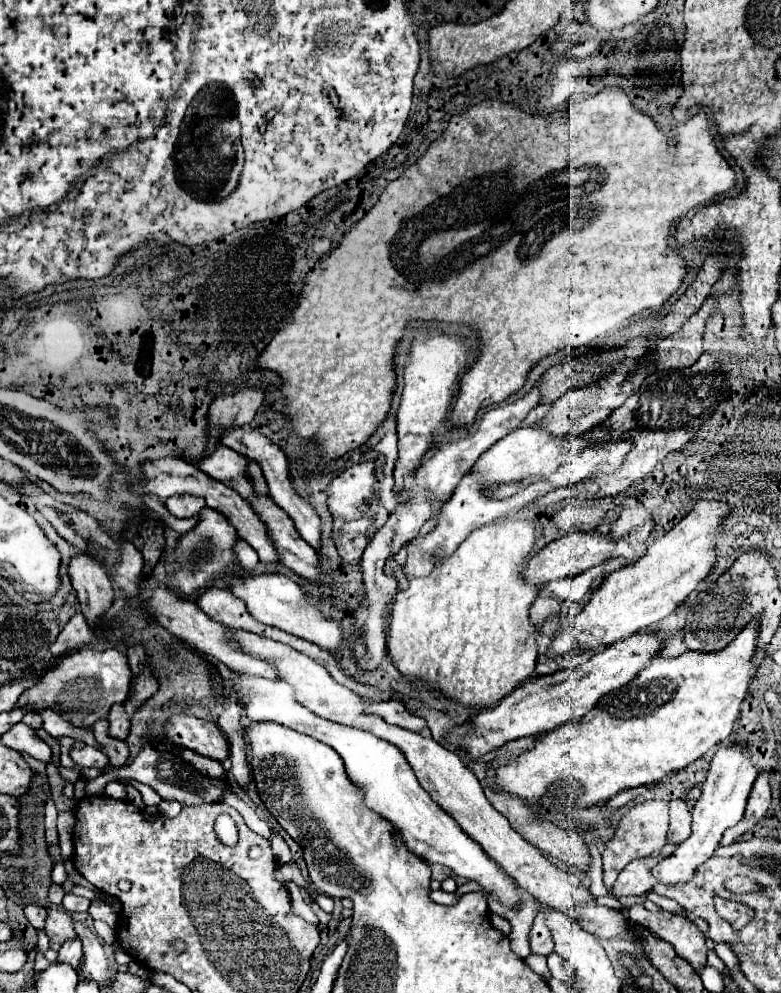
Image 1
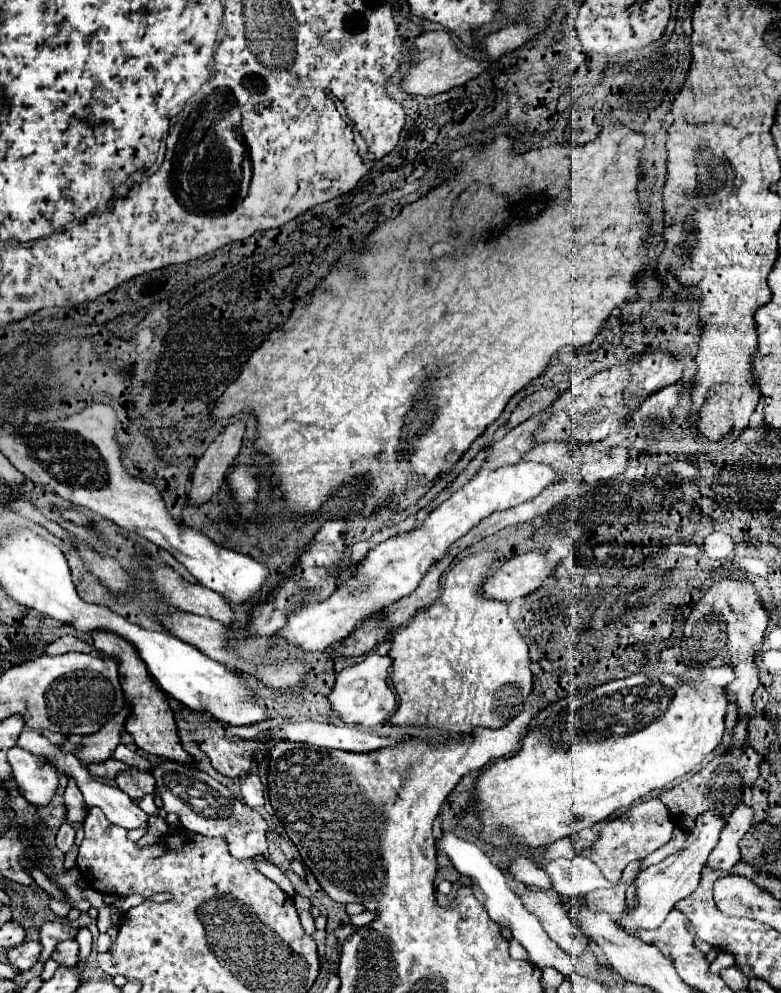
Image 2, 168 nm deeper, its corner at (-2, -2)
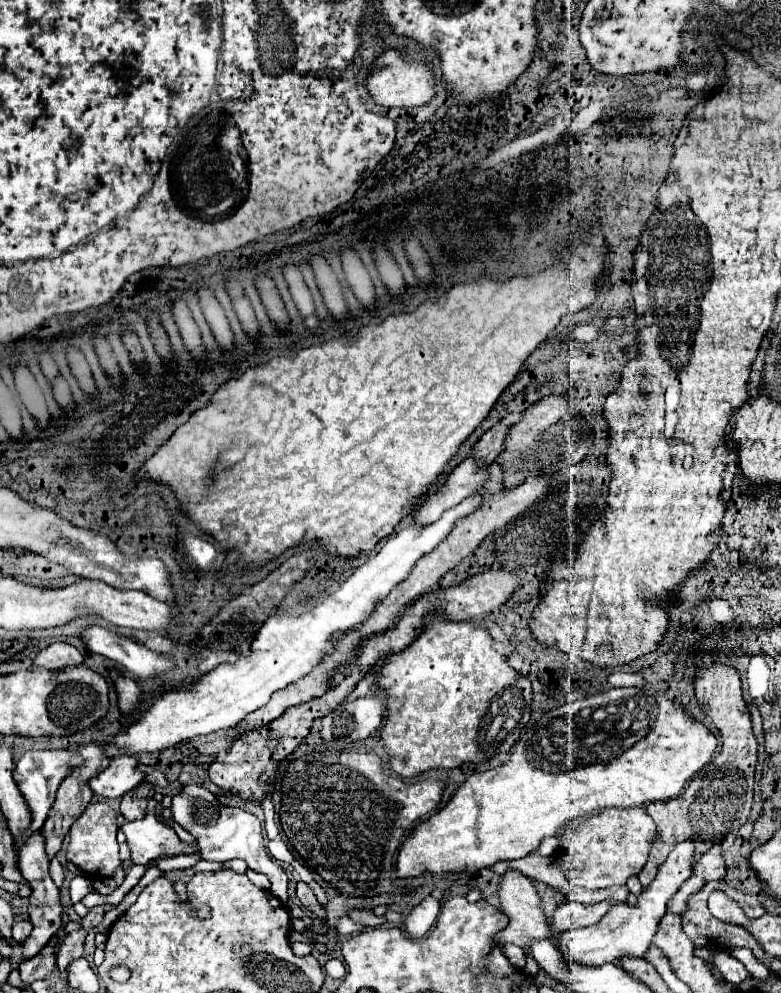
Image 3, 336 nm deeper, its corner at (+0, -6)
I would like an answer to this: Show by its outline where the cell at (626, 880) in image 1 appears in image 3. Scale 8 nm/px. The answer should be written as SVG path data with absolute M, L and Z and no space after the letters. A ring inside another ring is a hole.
M571 900L571 902L565 902L563 906L559 906L555 910L553 924L563 932L573 930L573 928L593 926L609 912L609 908L611 908L611 902L599 902L599 904L585 906L585 904Z

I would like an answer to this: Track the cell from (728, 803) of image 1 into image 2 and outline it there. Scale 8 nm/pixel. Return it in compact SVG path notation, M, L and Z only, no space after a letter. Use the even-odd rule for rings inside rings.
M713 810L701 814L695 822L695 828L689 832L689 836L687 836L687 840L679 852L671 854L669 858L661 860L655 866L649 866L647 870L643 870L637 876L637 880L635 880L637 904L633 908L629 908L625 916L617 918L619 928L631 936L639 936L641 930L659 928L663 924L663 920L667 918L667 914L673 910L673 906L679 900L687 898L697 888L697 882L701 878L701 870L709 858L709 850L713 850L713 846L717 844L719 832L723 828L725 828L725 820L719 820L719 816L713 814Z

